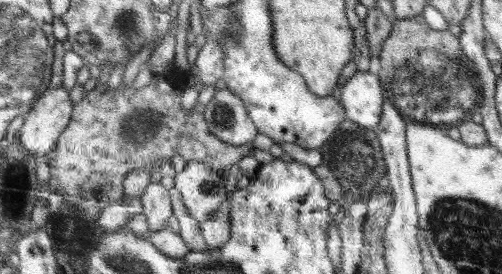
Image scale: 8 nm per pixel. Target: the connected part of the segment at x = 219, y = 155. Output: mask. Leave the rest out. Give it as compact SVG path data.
M175 69L172 74L167 76L171 75L172 79L176 81L178 91L170 94L160 92L156 82L156 75L153 77L152 83L148 84L142 89L136 89L131 85L125 87L123 92L116 92L114 90L110 90L107 84L99 85L97 87L89 89L83 100L75 105L74 117L72 118L72 122L70 122L68 129L66 129L64 134L62 134L58 147L54 151L52 151L52 153L47 154L44 158L44 160L46 160L51 167L50 185L52 191L56 191L61 195L66 194L66 197L68 197L68 201L65 201L66 203L74 203L74 205L80 205L80 207L82 207L83 209L82 213L84 213L86 217L90 216L93 219L100 220L102 217L102 210L106 209L106 207L114 205L114 203L122 199L128 198L125 191L125 179L126 177L128 177L128 174L132 173L132 171L134 170L144 168L147 165L148 167L153 167L153 169L155 169L157 165L162 165L162 162L166 160L173 160L174 157L178 157L178 155L180 155L184 157L187 162L192 160L200 161L202 163L206 163L208 167L213 168L216 171L224 171L232 167L234 163L238 163L239 161L241 161L245 156L252 155L252 149L254 149L252 142L242 146L235 146L226 143L225 140L218 139L216 135L209 131L209 125L205 119L206 105L197 102L194 107L190 109L190 111L182 107L182 91L188 85L193 84L190 77L190 72L177 71Z

